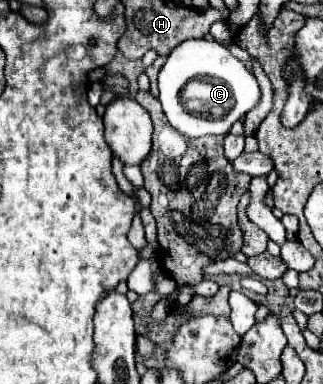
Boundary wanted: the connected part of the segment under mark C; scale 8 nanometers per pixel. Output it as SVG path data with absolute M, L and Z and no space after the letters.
M204 38L184 40L170 52L170 56L158 76L158 88L160 88L160 102L162 102L168 122L180 134L184 134L188 138L198 138L198 136L208 136L208 134L226 136L230 132L232 124L236 120L244 118L246 112L250 112L260 100L260 86L258 86L254 74L238 58L234 58L228 48L224 48L218 42L204 40Z

